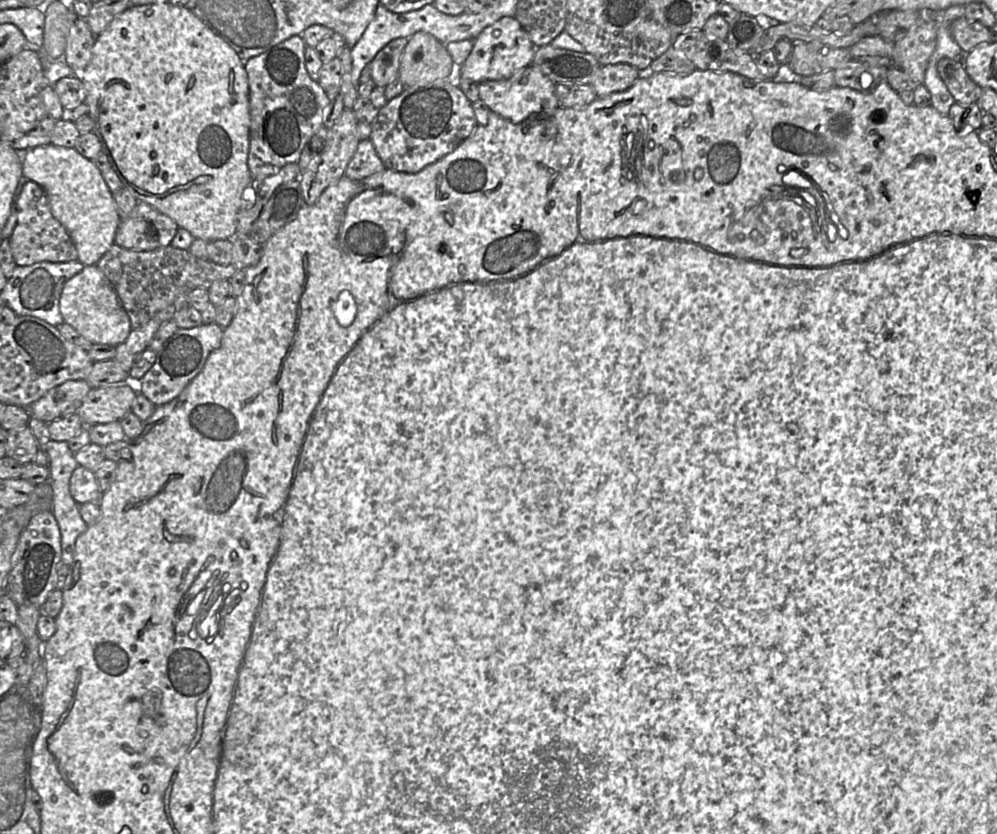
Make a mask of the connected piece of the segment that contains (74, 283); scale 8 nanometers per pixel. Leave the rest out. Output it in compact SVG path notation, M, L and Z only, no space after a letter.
M96 264L84 266L82 271L66 281L59 307L64 322L93 344L118 346L132 331L130 318L113 285Z

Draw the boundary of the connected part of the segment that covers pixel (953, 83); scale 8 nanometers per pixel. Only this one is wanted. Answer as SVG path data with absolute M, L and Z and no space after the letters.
M942 58L937 63L937 70L956 102L972 104L978 101L981 87L968 76L963 60Z

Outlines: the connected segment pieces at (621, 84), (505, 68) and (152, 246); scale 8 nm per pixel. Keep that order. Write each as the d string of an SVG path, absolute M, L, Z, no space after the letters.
M627 63L602 65L591 83L598 97L630 88L640 77L640 71Z
M505 16L486 27L474 40L471 53L456 70L463 79L475 83L487 80L502 80L511 77L516 71L528 67L533 62L536 47L528 33L513 16Z
M139 201L126 219L121 219L114 242L134 251L152 251L171 244L178 224L150 204Z

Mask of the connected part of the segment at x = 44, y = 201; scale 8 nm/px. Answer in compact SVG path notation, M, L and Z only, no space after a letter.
M28 180L17 200L17 224L9 238L13 258L19 266L30 266L38 262L76 261L78 253L64 226L52 215L48 196L34 181Z

